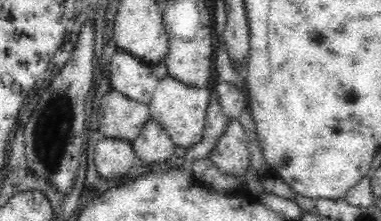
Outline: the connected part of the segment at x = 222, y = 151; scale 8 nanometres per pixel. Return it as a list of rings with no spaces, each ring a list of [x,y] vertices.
[[[238,119],[230,120],[224,134],[209,152],[210,160],[219,172],[242,177],[249,165],[249,149],[247,135]]]

